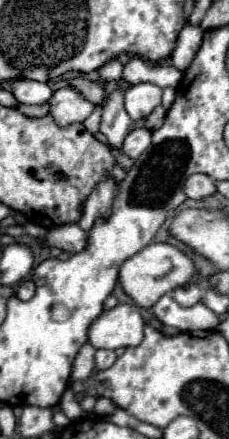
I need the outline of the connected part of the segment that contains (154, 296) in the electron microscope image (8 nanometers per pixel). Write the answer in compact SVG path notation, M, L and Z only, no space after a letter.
M149 244L139 254L135 254L131 260L123 262L123 268L119 272L119 280L123 284L123 290L135 300L137 306L151 308L163 294L173 292L175 288L191 282L191 278L197 274L197 266L193 258L189 258L185 252L171 244Z

